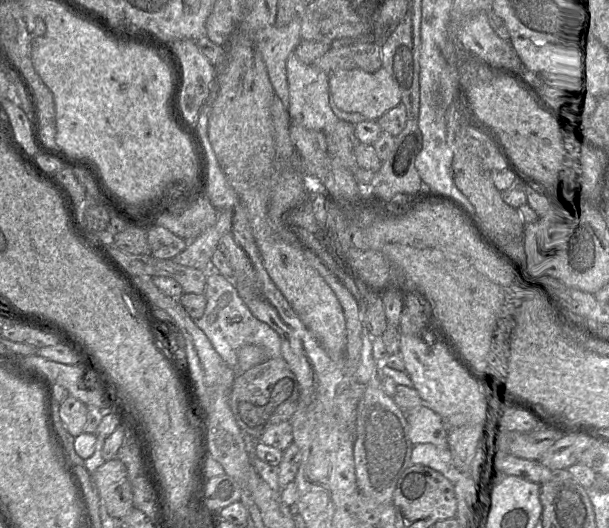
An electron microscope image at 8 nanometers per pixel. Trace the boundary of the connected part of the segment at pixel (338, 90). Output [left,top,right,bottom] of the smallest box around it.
[329,67,401,121]

